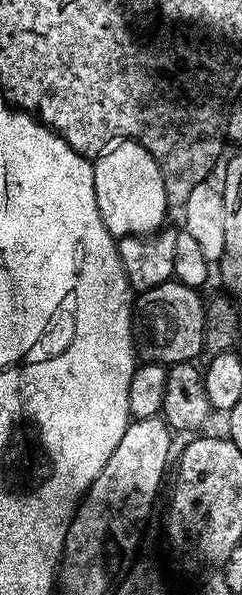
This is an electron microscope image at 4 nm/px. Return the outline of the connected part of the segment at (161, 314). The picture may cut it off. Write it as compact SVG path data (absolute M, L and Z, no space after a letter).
M175 280L158 284L158 288L143 291L135 299L132 311L132 338L136 341L136 353L144 362L171 364L173 362L190 362L202 354L205 299L200 299L201 291L195 286L187 286Z

